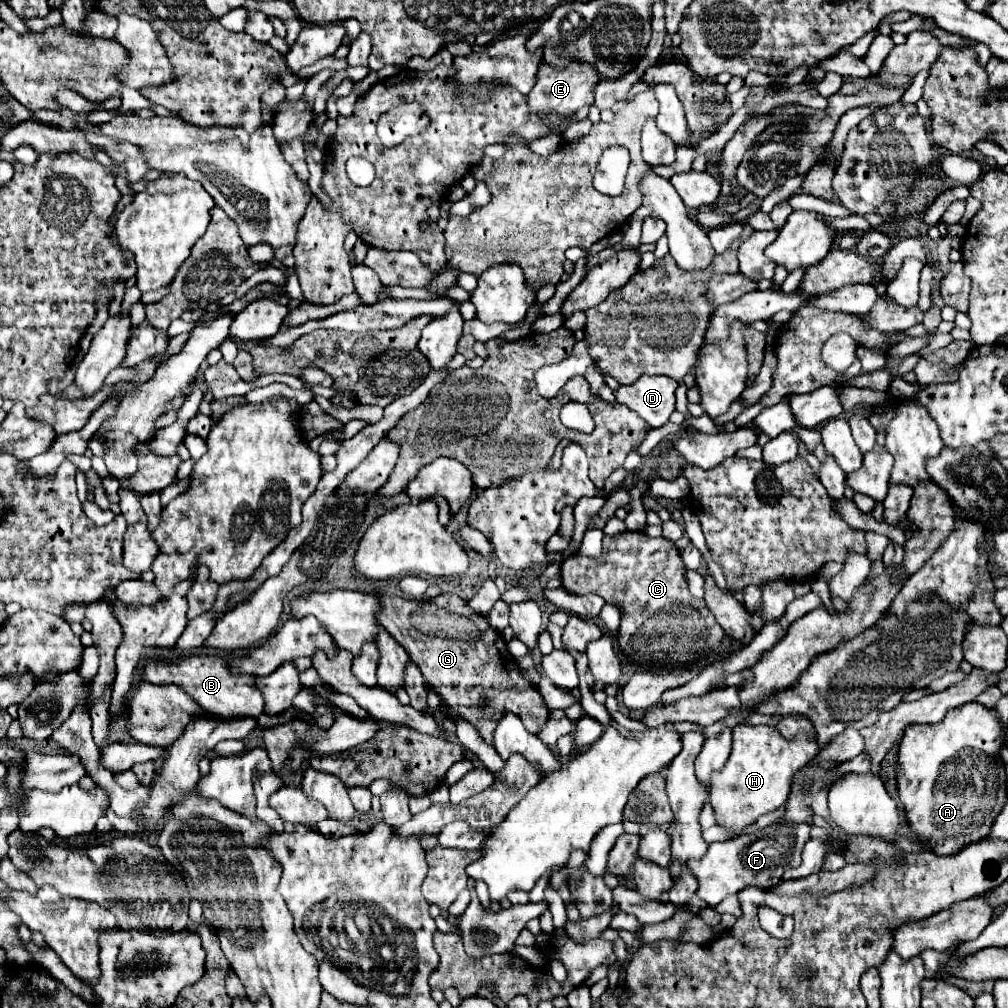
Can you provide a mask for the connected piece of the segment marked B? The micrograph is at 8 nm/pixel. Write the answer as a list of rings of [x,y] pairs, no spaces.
[[[183,657],[175,665],[161,665],[161,663],[149,663],[143,673],[145,681],[151,683],[161,683],[169,681],[187,691],[207,713],[213,713],[223,719],[241,719],[241,717],[251,717],[257,721],[259,727],[275,727],[279,723],[289,723],[291,719],[299,717],[299,711],[295,707],[283,711],[281,715],[267,715],[265,713],[265,701],[261,691],[255,685],[255,679],[249,675],[233,675],[229,671],[229,665],[223,663],[219,657]]]

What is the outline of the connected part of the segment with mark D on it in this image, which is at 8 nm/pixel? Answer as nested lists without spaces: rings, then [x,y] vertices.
[[[643,375],[633,385],[619,387],[615,397],[621,405],[627,405],[651,427],[661,427],[675,411],[675,389],[677,381],[671,377]]]

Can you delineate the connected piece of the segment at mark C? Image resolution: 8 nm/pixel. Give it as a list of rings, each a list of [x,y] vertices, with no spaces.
[[[623,531],[619,535],[605,535],[603,537],[603,563],[595,559],[571,555],[561,563],[561,583],[573,595],[587,595],[595,593],[605,599],[605,603],[619,607],[621,623],[617,633],[617,643],[621,653],[639,665],[649,665],[649,657],[659,657],[663,667],[687,667],[689,663],[697,663],[695,659],[707,659],[709,655],[719,651],[721,639],[725,633],[721,625],[715,621],[711,611],[707,609],[703,599],[695,599],[689,593],[685,581],[685,565],[673,541],[665,537],[649,537],[643,531]]]

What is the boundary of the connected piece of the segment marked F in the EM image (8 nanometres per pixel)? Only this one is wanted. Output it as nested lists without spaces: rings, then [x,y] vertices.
[[[775,823],[765,827],[763,831],[749,833],[749,835],[739,835],[735,839],[727,839],[723,843],[711,843],[707,847],[707,853],[703,859],[691,859],[687,867],[691,867],[691,873],[695,875],[699,887],[697,895],[709,905],[715,907],[719,905],[727,895],[735,895],[739,889],[747,885],[755,885],[761,889],[771,889],[779,885],[781,875],[785,869],[797,867],[801,863],[801,849],[805,841],[809,839],[809,829],[811,825],[803,823]]]

